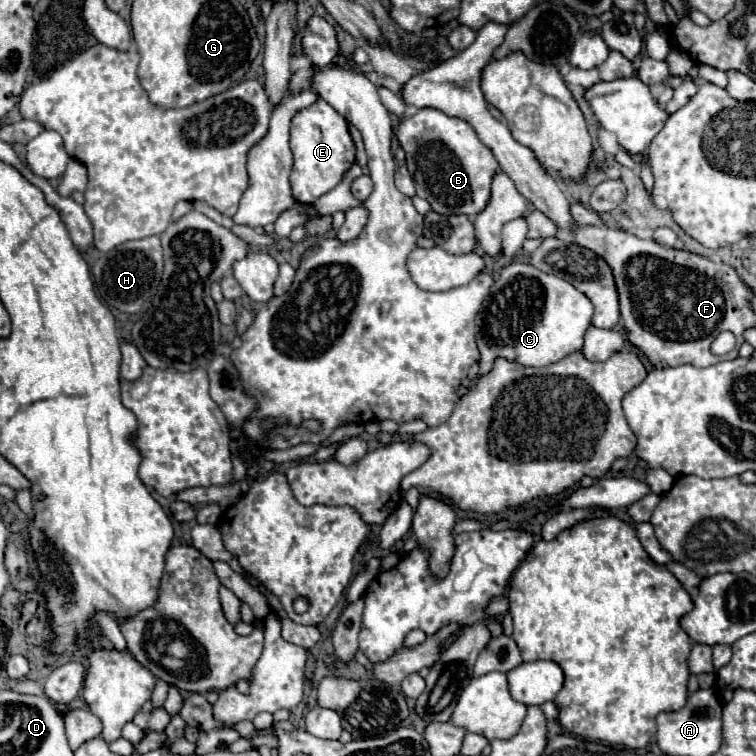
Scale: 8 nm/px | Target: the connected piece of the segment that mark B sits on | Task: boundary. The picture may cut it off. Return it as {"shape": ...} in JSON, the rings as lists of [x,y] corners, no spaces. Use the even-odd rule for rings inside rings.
{"shape":[[[422,108],[398,126],[398,142],[406,150],[406,166],[414,178],[416,194],[438,214],[480,214],[490,200],[490,184],[500,166],[478,140],[474,128],[436,108]]]}

